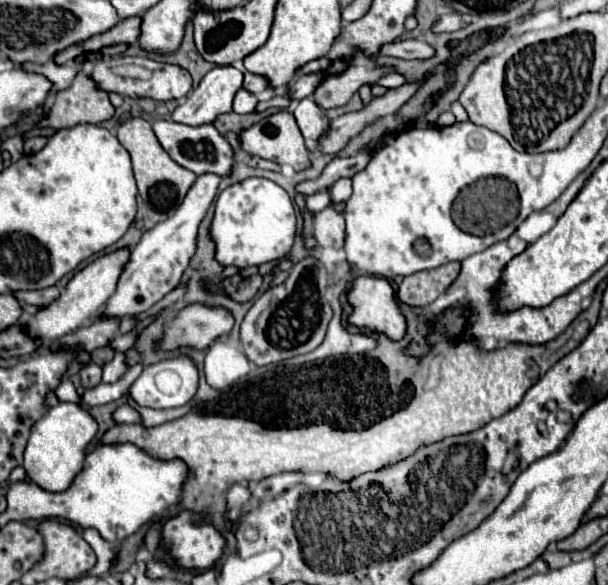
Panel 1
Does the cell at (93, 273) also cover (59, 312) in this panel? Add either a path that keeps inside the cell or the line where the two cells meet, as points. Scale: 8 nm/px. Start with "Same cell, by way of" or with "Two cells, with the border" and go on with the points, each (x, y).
Same cell, by way of (73, 293)

